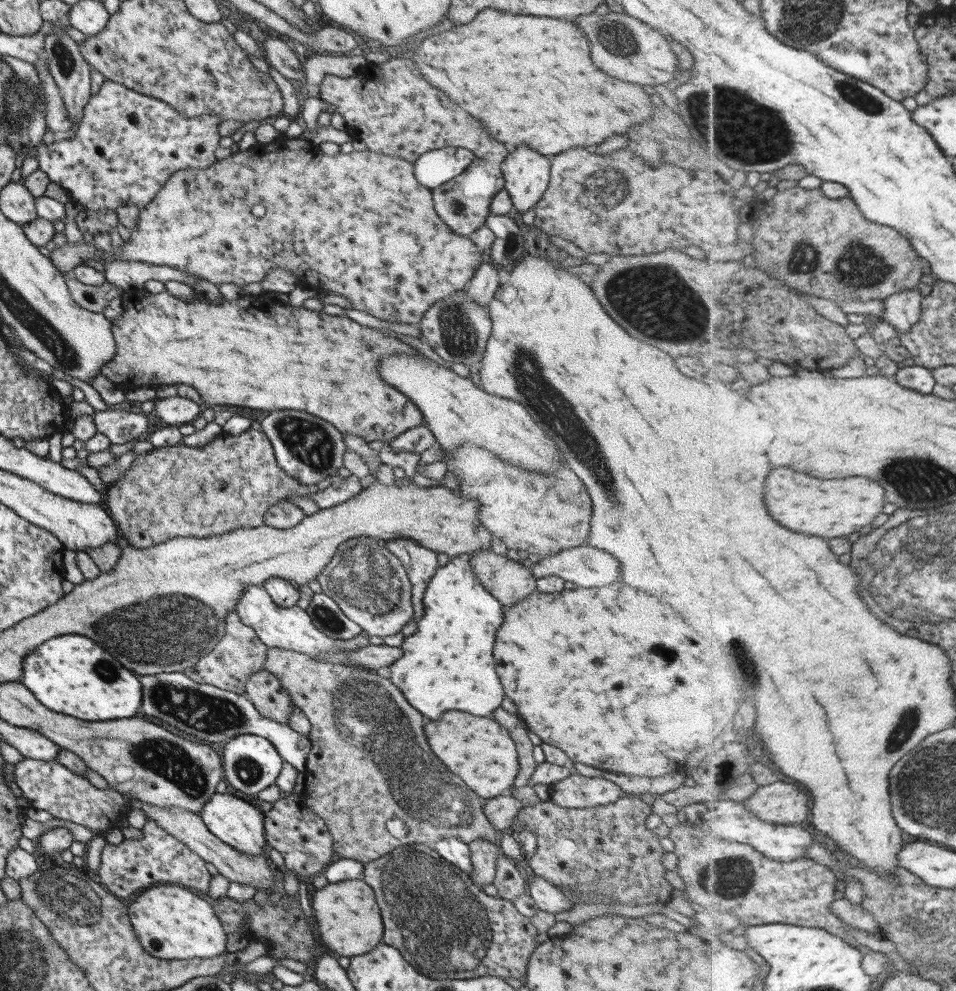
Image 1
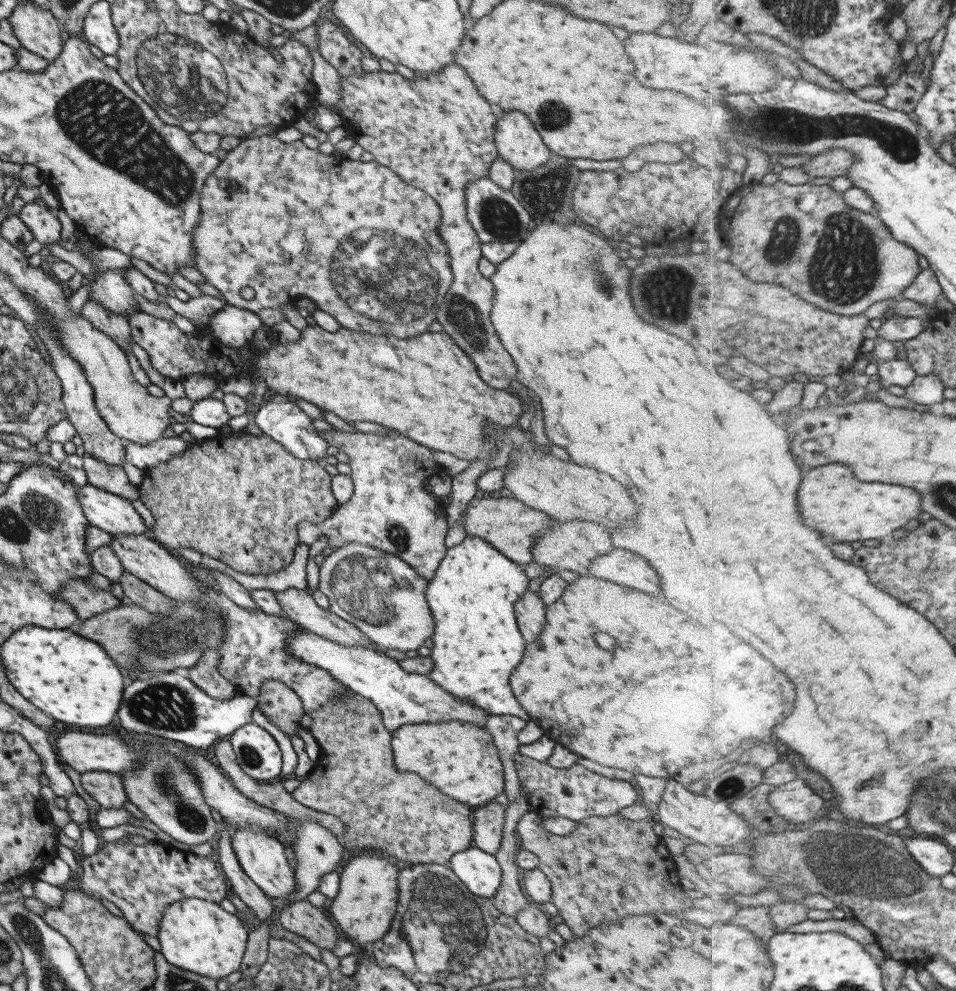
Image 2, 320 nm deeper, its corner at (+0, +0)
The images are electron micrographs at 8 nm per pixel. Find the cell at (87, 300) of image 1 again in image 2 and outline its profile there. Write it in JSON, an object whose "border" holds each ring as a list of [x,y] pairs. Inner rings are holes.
{"border":[[[92,298],[83,304],[80,316],[87,320],[93,328],[108,336],[121,351],[129,352],[133,340],[127,319],[103,308]]]}

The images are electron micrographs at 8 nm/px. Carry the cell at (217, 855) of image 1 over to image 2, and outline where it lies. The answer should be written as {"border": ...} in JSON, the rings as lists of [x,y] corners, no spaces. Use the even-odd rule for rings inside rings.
{"border":[[[306,900],[285,905],[279,911],[281,926],[302,936],[317,948],[332,950],[339,940],[337,928],[324,909],[310,905]]]}

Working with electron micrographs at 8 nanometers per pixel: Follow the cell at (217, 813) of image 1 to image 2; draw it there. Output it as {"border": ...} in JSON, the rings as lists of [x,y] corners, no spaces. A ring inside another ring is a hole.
{"border":[[[237,831],[231,835],[233,852],[237,857],[242,871],[256,884],[270,899],[286,898],[294,891],[294,870],[287,863],[285,850],[277,839],[273,839],[264,833],[251,831]]]}

